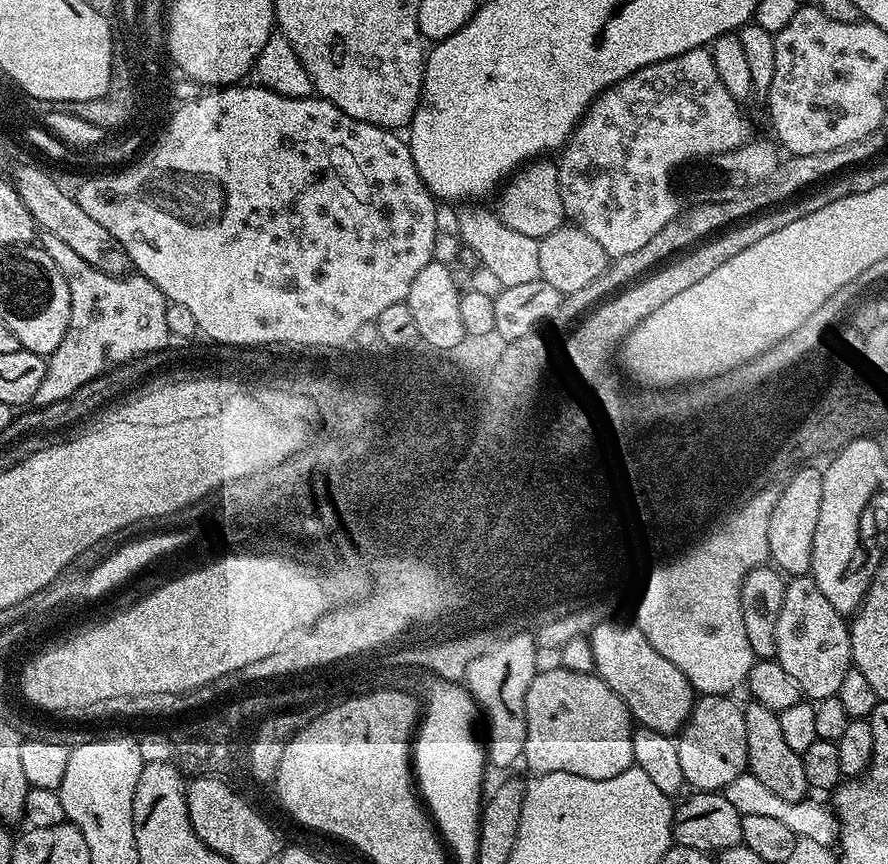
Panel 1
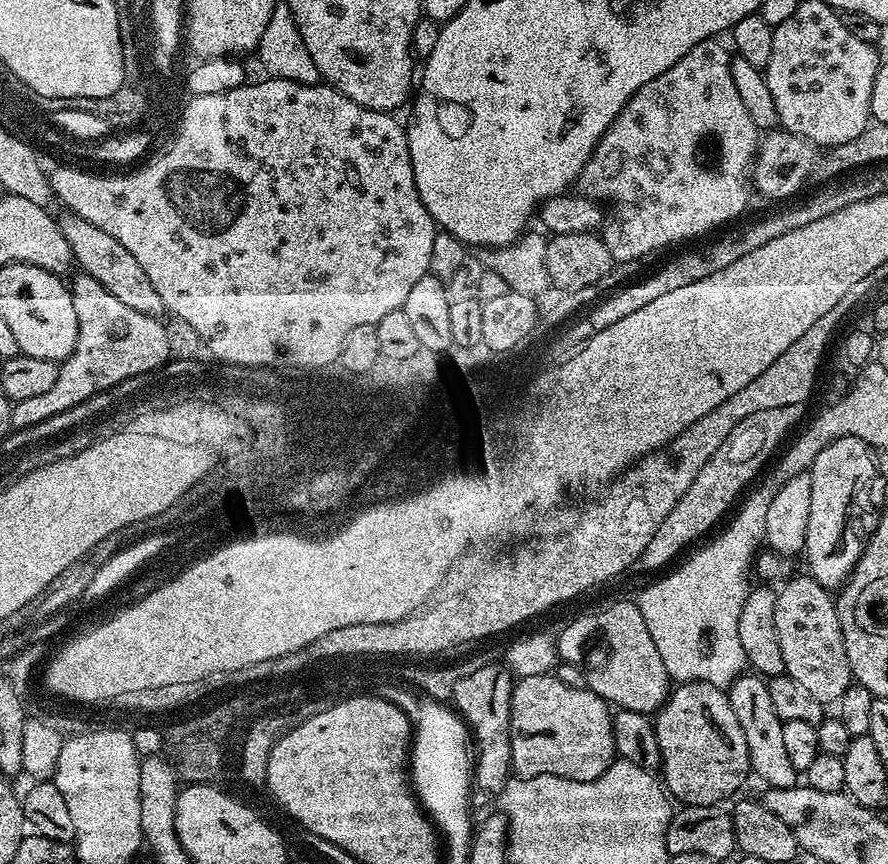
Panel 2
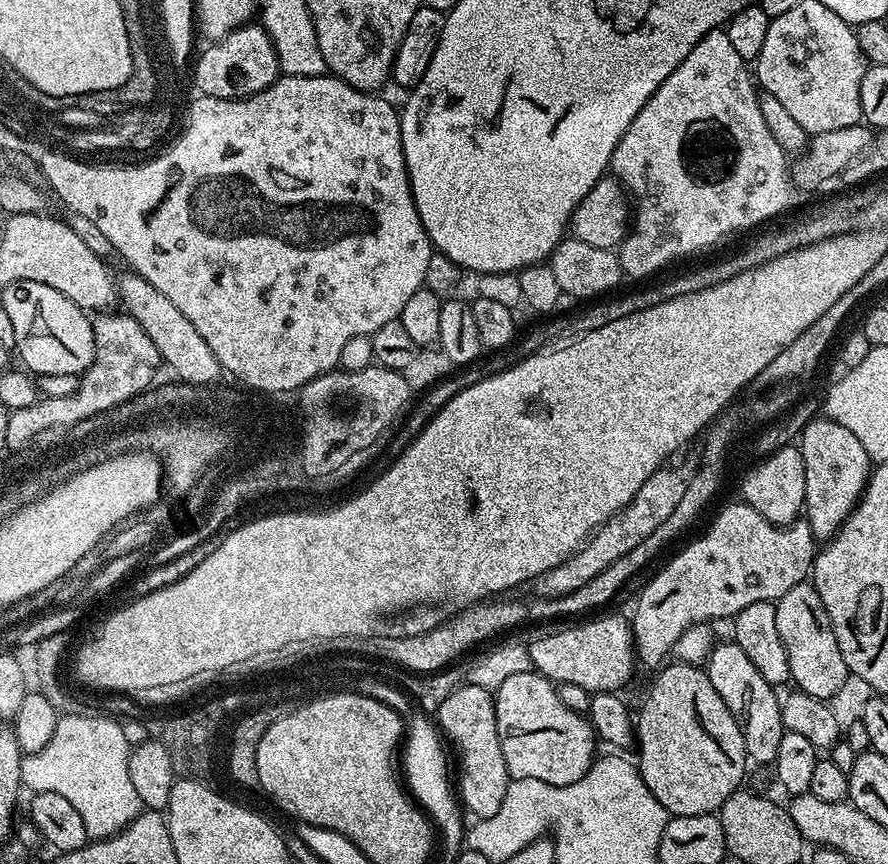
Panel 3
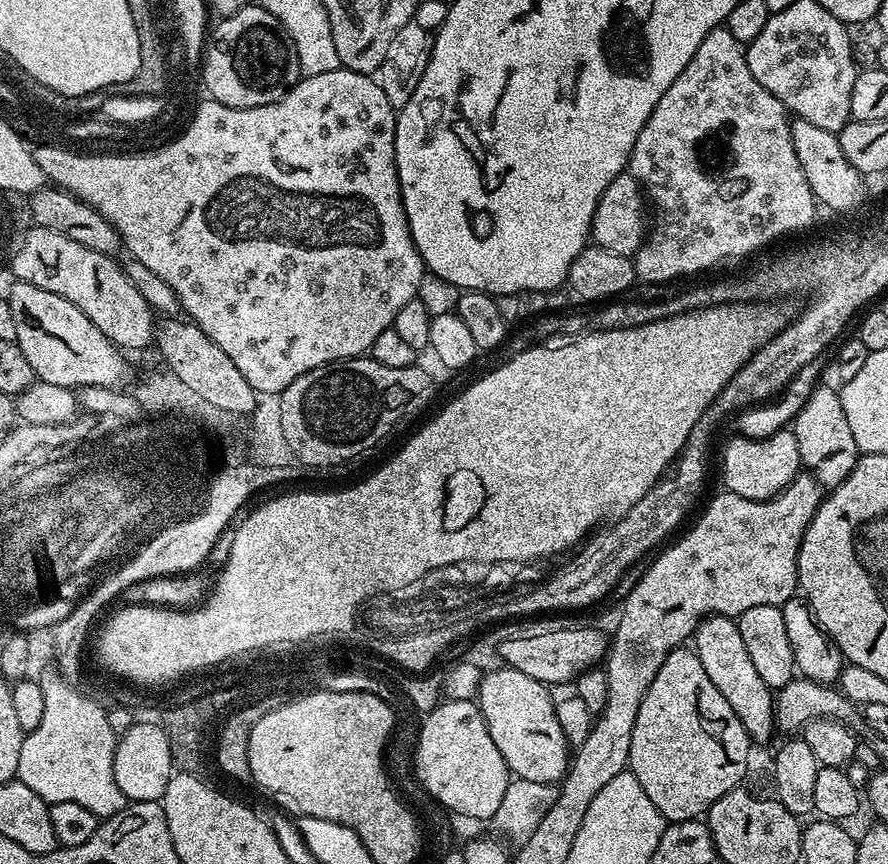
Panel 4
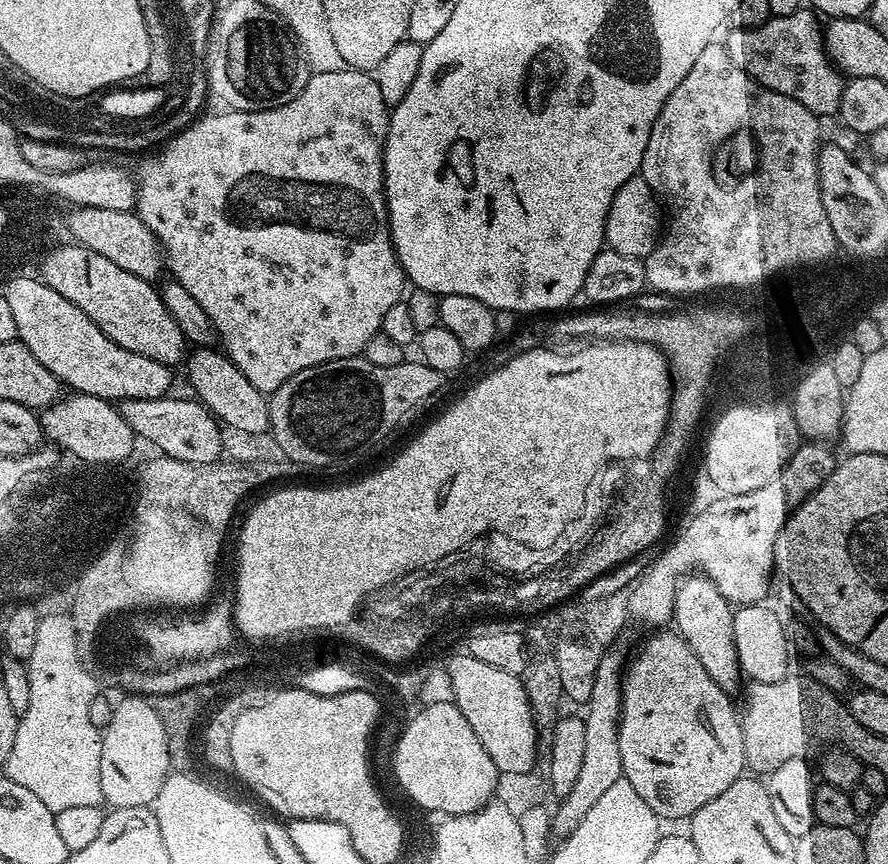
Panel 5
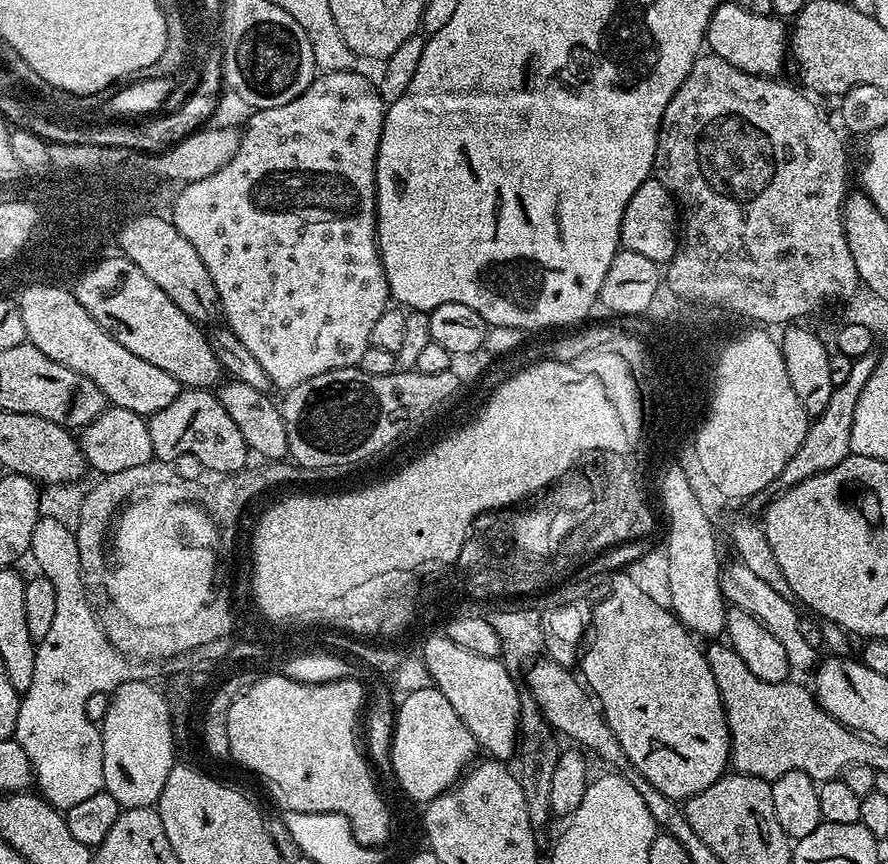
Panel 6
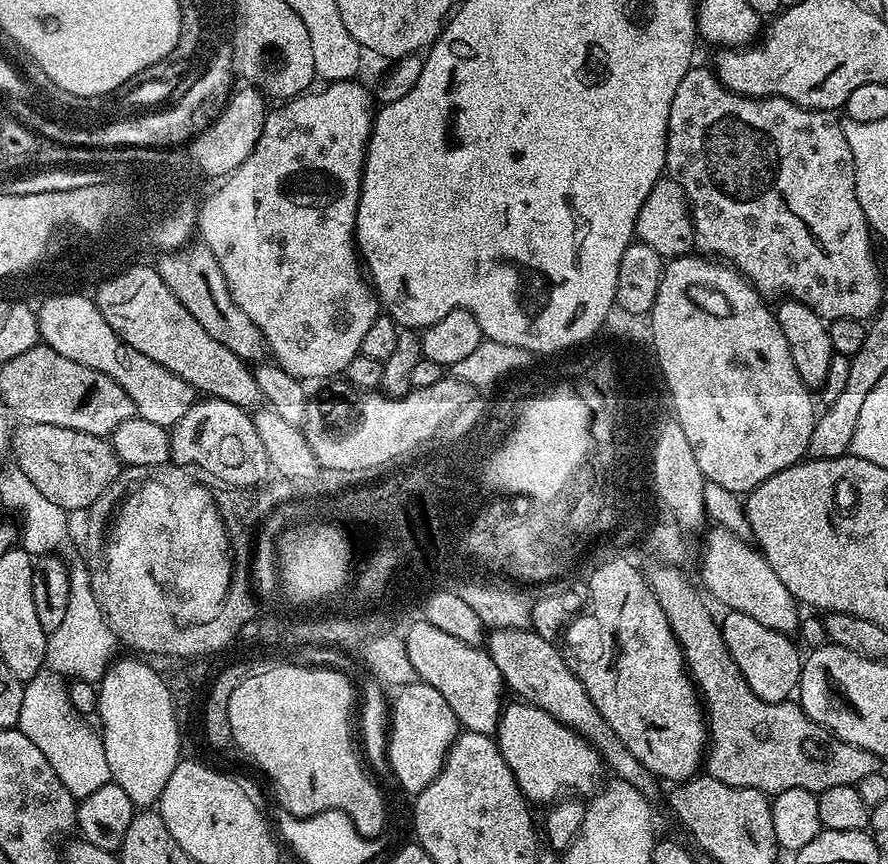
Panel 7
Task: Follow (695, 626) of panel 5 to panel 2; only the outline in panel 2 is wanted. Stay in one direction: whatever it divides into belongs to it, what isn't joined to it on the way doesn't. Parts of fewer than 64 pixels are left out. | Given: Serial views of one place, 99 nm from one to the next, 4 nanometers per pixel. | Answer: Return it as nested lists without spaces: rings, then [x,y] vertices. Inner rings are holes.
[[[742,674],[726,691],[730,706],[734,706],[738,726],[742,726],[742,734],[746,734],[748,767],[754,776],[765,780],[768,788],[797,787],[798,773],[796,767],[790,763],[782,738],[784,721],[778,718],[774,705],[770,703],[770,690],[765,677],[759,674]]]

